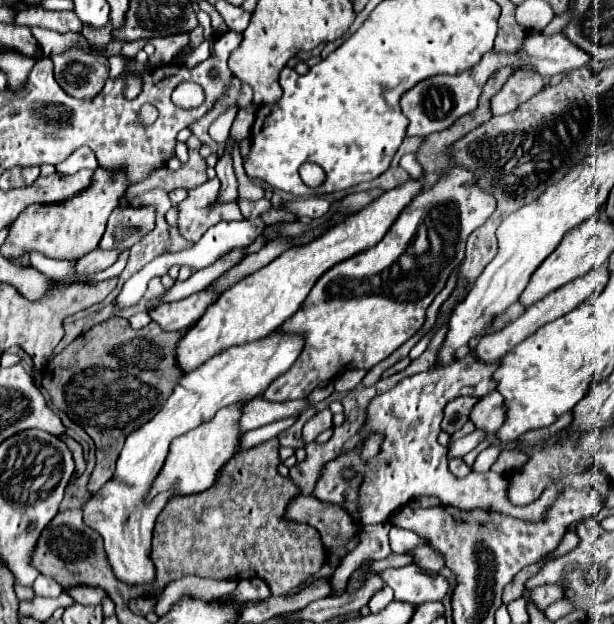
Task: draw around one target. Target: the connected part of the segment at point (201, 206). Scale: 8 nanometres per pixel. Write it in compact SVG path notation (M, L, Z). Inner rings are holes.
M207 180L205 184L189 190L189 196L177 206L177 226L179 234L197 242L209 224L217 224L221 220L243 220L237 202L219 202L219 180Z

